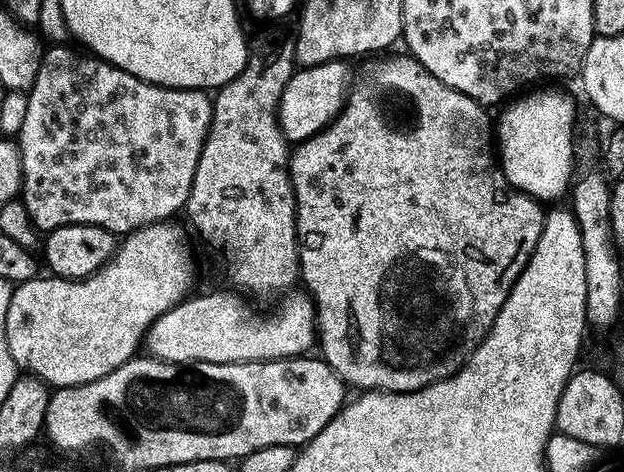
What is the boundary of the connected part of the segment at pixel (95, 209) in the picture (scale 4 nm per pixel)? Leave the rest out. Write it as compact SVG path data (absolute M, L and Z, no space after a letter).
M66 46L43 49L40 72L36 72L34 85L28 91L28 112L24 112L24 124L16 135L18 155L22 161L20 200L24 208L28 208L28 216L39 232L49 232L68 224L92 224L111 230L115 236L125 236L133 230L173 219L174 213L177 210L179 213L185 207L192 188L192 176L196 176L196 160L200 158L214 111L211 95L201 90L173 90L171 86L157 86L145 82L116 68L103 58L96 58L89 52L78 50L69 50Z

